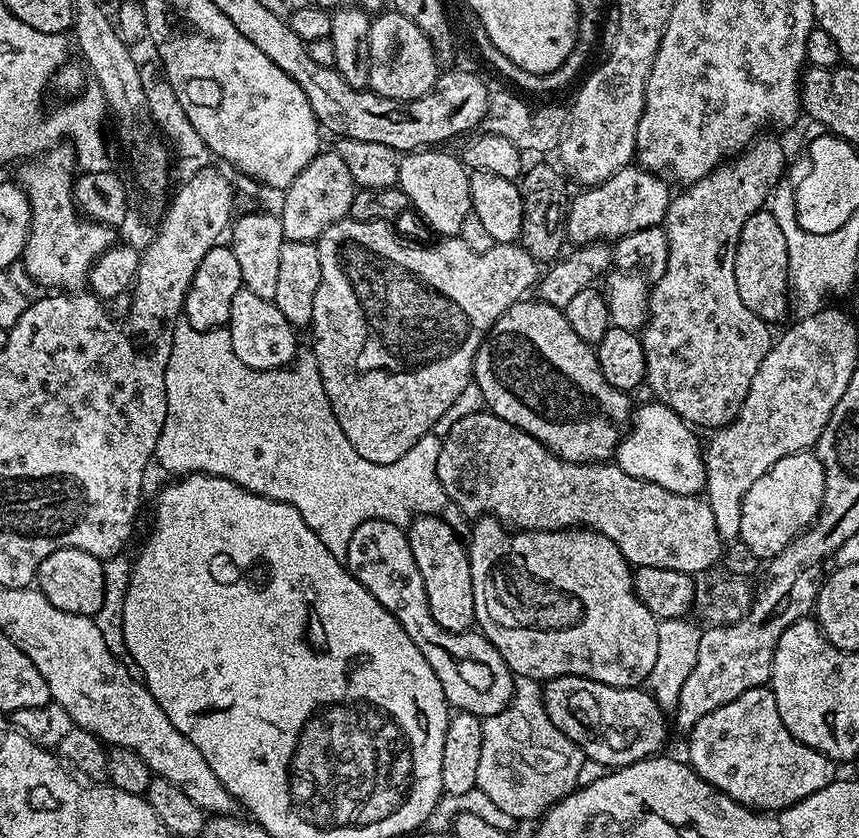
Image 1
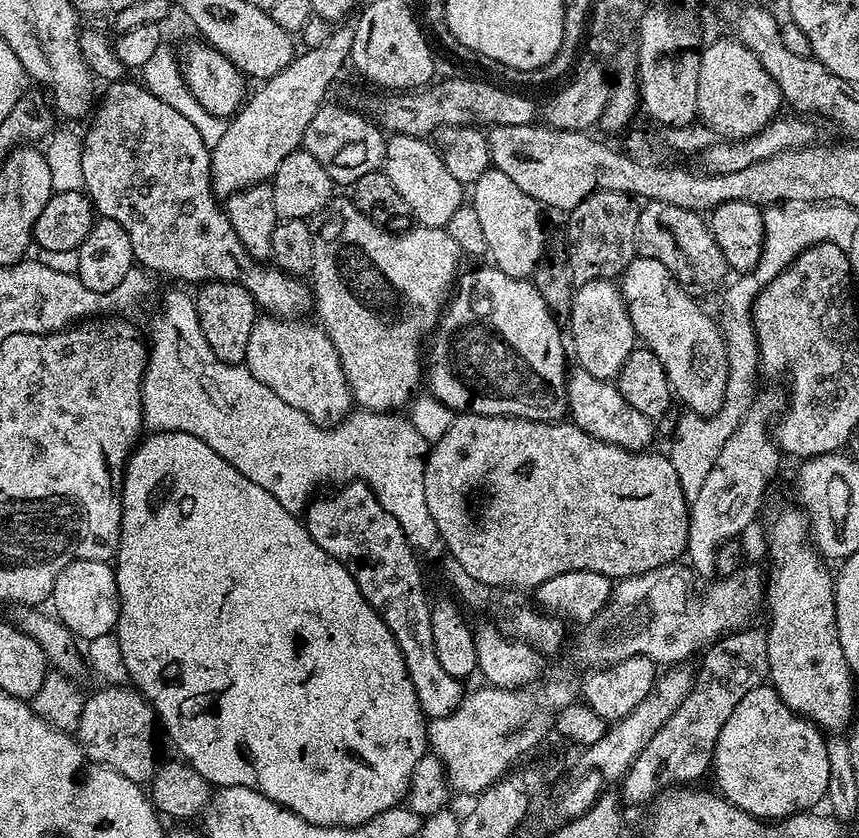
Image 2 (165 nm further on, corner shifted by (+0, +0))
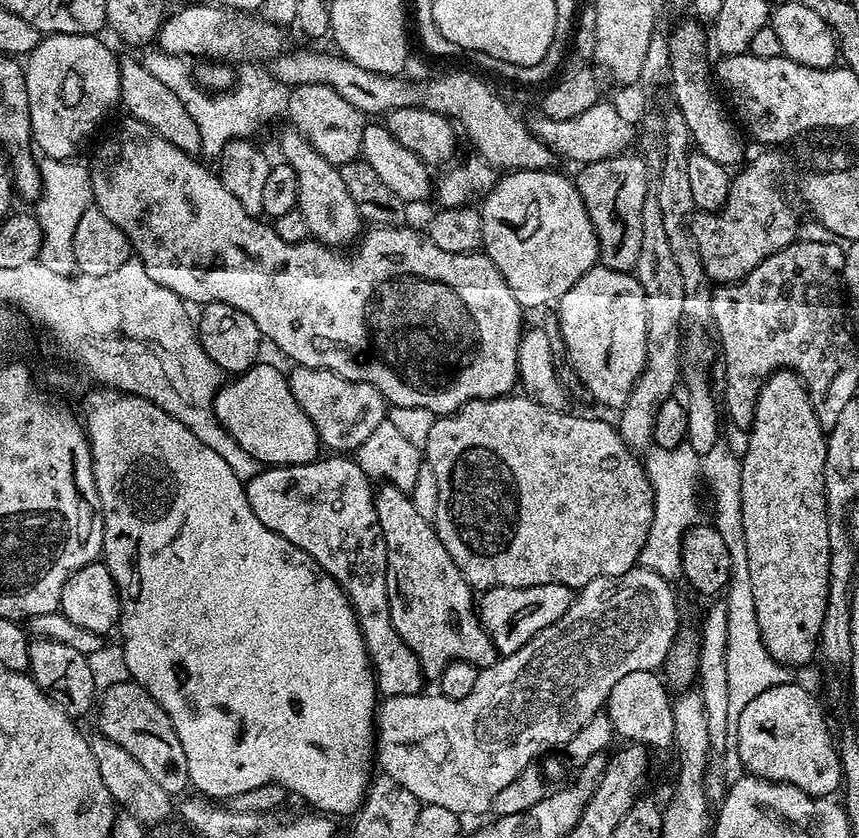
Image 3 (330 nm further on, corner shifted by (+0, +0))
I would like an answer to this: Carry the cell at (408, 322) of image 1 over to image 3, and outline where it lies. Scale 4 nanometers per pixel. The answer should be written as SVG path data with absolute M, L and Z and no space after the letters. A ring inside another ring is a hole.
M285 126L280 132L280 152L298 178L298 210L306 218L306 226L310 226L310 237L329 246L351 245L361 235L362 221L358 206L354 206L350 194L346 194L339 167L326 162L326 158L302 138L300 131L291 126Z

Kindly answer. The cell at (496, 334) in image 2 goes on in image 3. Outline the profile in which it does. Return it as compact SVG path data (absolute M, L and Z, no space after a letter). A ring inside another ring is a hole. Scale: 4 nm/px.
M131 118L125 121L125 124L113 134L112 140L101 142L96 157L90 160L92 198L94 207L102 210L102 214L106 214L106 218L110 218L110 222L114 222L114 226L118 226L122 234L126 234L135 259L140 260L142 266L146 266L146 274L150 274L150 278L154 278L158 286L166 286L166 290L178 294L181 300L189 305L203 306L214 302L226 302L242 310L242 314L250 314L250 318L254 318L258 326L261 337L267 343L269 340L278 351L285 352L293 360L291 362L293 365L302 368L325 368L347 380L362 380L365 384L377 388L389 405L422 406L422 410L451 414L457 412L466 402L506 396L517 387L520 374L518 346L526 331L526 323L524 324L526 312L506 286L502 274L498 274L494 262L489 256L485 256L483 251L450 254L446 250L438 250L438 246L434 246L434 242L430 242L423 231L415 232L414 229L408 228L409 226L369 227L359 237L355 245L356 252L350 253L349 256L343 256L340 253L343 251L319 242L302 244L282 242L275 227L263 219L246 214L246 210L242 210L242 202L238 202L238 198L234 198L234 194L226 190L226 186L222 186L219 175L213 169L211 172L206 165L199 164L193 153L183 152L178 146L174 146L174 142L166 142L166 138L162 138L154 129L142 122Z

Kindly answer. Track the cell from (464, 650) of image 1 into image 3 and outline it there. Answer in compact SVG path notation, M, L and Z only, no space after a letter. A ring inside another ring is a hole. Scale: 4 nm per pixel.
M344 454L326 456L314 459L309 464L265 467L253 480L247 481L250 510L254 510L257 524L269 532L277 532L281 540L294 542L295 548L308 552L313 564L322 566L326 574L339 582L340 588L348 596L348 603L356 611L358 626L372 663L372 673L376 676L377 693L381 697L417 695L423 689L420 687L426 684L424 672L420 669L414 650L410 650L410 646L398 638L398 630L394 630L394 622L390 622L390 602L386 594L388 551L376 513L373 481L360 469L355 459Z

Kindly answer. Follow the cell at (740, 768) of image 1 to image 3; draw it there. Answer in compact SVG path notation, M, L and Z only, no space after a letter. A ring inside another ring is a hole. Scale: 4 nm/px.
M787 682L765 690L747 703L741 717L738 718L736 736L738 754L741 756L743 771L760 780L772 780L776 784L793 784L811 796L833 795L832 791L839 789L842 784L840 774L840 753L837 741L832 740L832 732L828 729L828 720L824 717L824 708L816 704L816 700L800 684Z

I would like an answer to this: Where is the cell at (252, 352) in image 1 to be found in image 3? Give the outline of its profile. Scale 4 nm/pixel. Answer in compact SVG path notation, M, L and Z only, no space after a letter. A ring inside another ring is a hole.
M293 367L287 373L288 385L302 410L314 422L320 443L325 449L336 454L352 454L357 448L378 430L378 426L386 419L386 401L384 395L374 386L365 384L362 380L347 380L325 368Z

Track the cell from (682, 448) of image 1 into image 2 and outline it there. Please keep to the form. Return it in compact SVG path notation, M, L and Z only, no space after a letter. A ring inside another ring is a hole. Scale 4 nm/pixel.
M579 366L573 367L568 374L568 410L571 423L602 442L631 452L645 451L651 445L648 443L652 440L653 421L638 414L638 410L634 410L634 406L622 398L613 381L594 378Z

